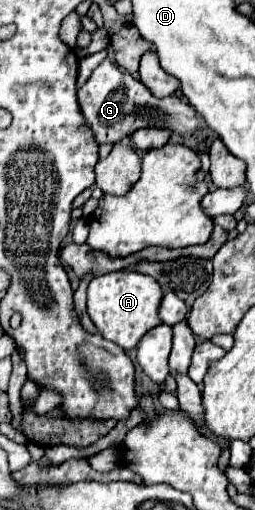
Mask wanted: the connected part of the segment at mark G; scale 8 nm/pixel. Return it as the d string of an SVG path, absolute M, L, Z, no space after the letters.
M105 58L89 76L89 80L79 88L79 106L91 126L99 144L119 142L121 138L133 134L139 128L167 128L179 134L189 134L199 126L195 110L185 104L179 96L155 98L137 78L115 66L111 58Z

